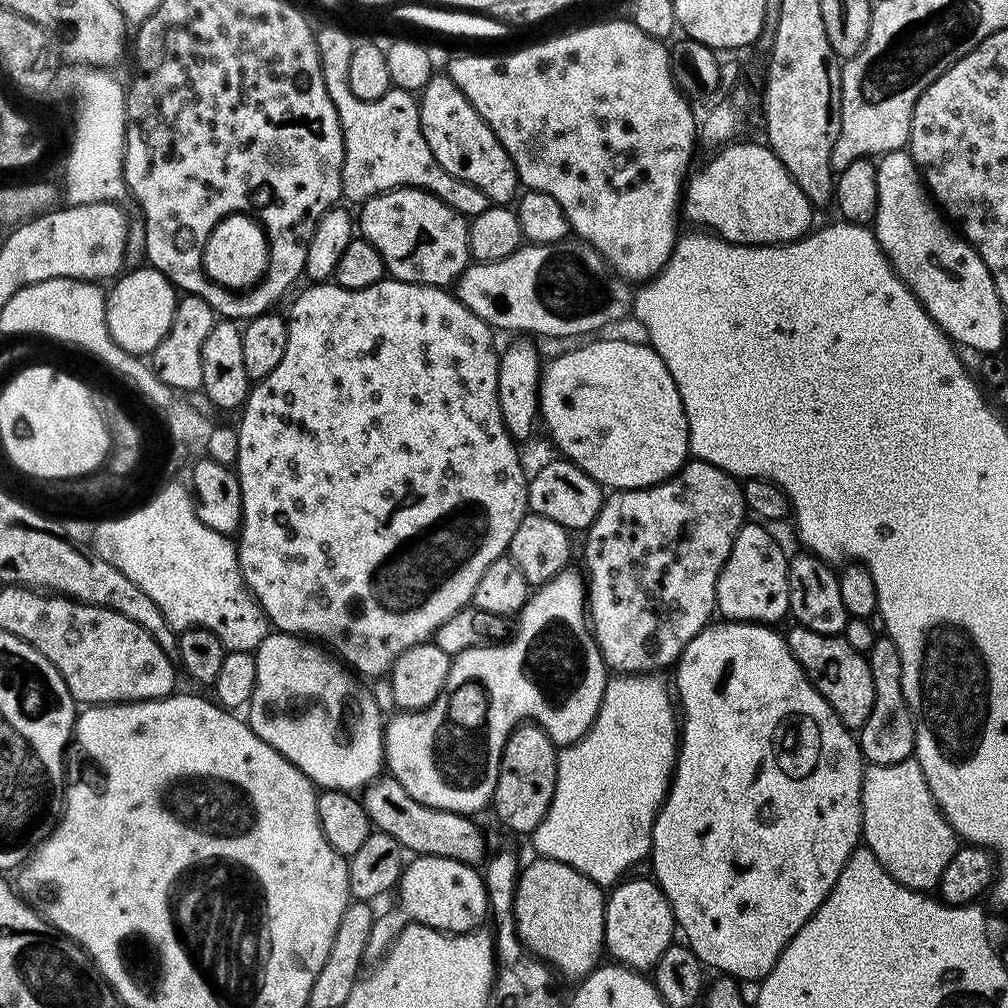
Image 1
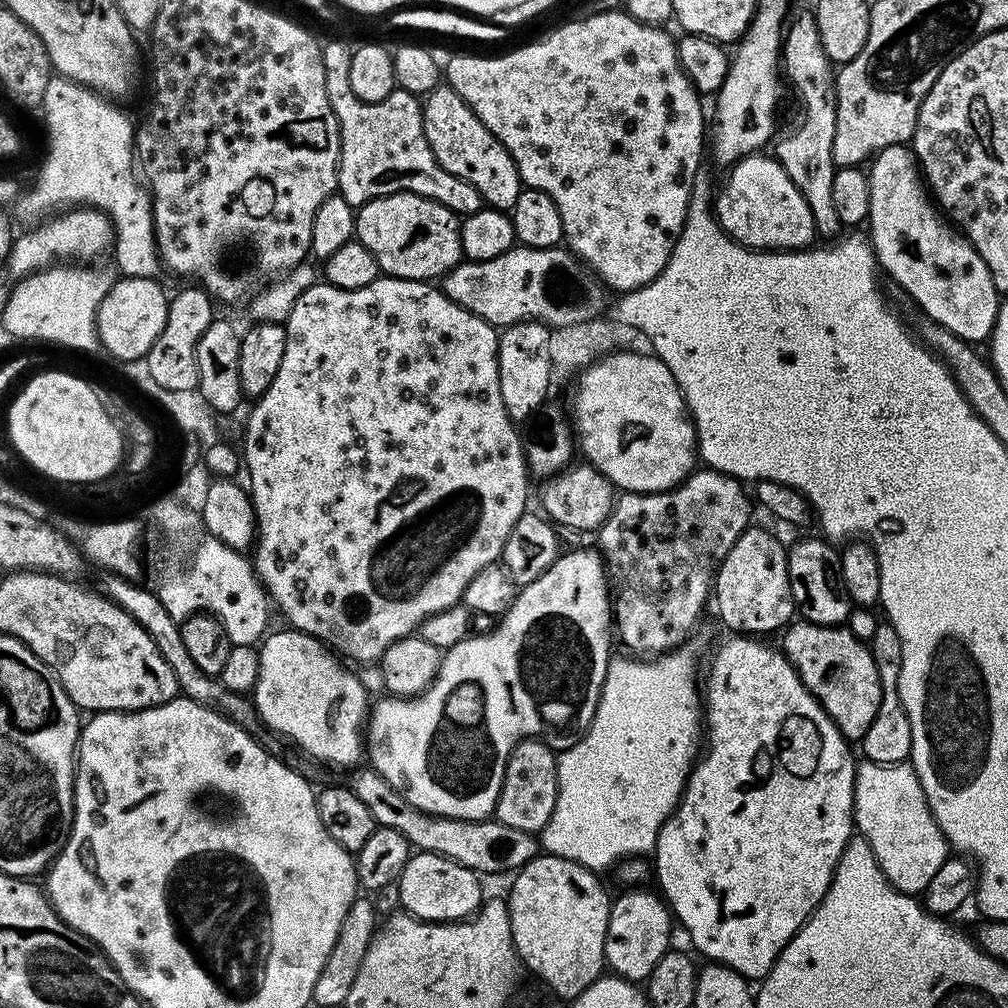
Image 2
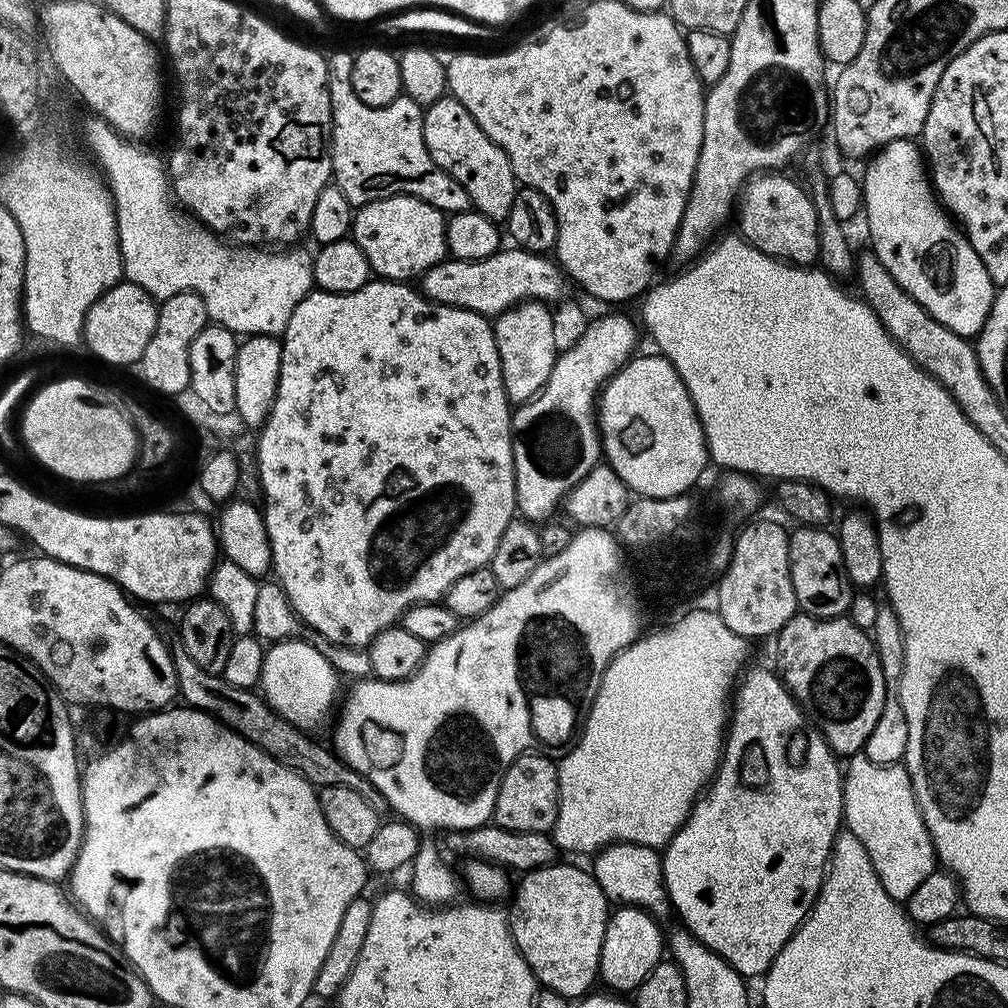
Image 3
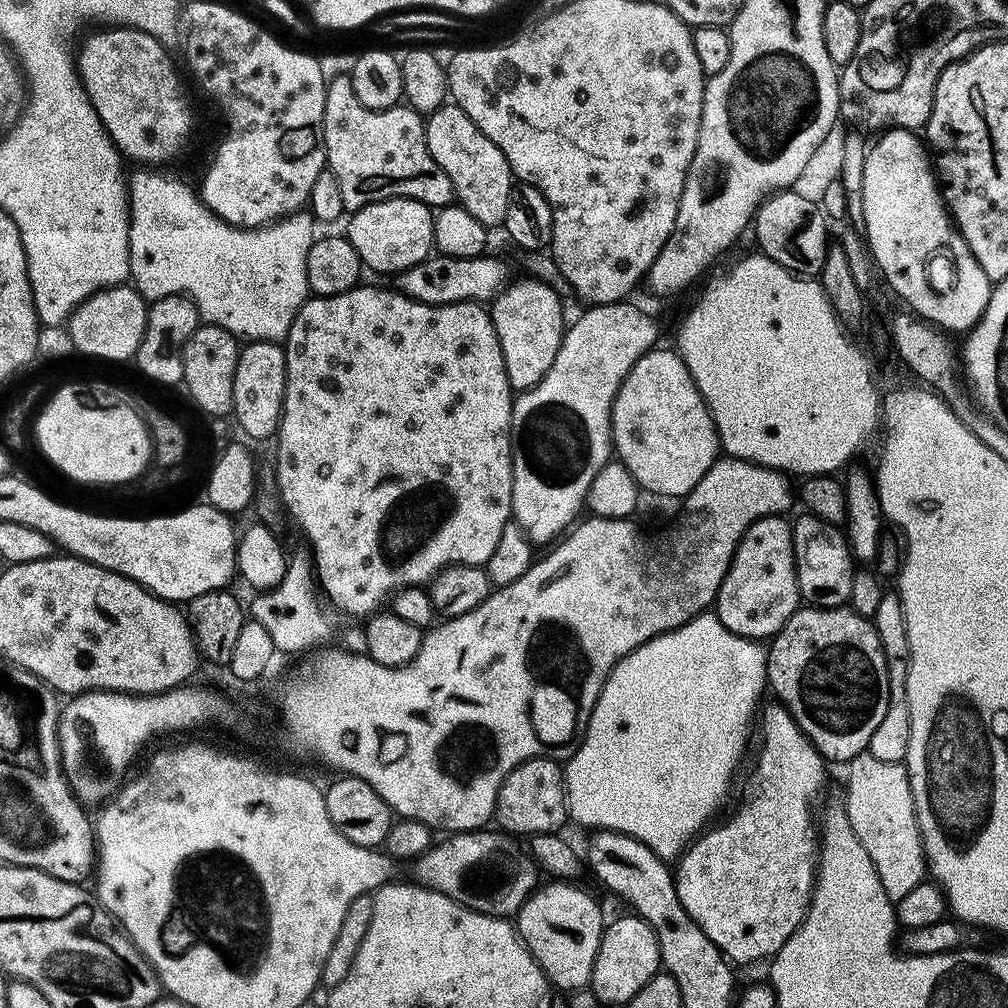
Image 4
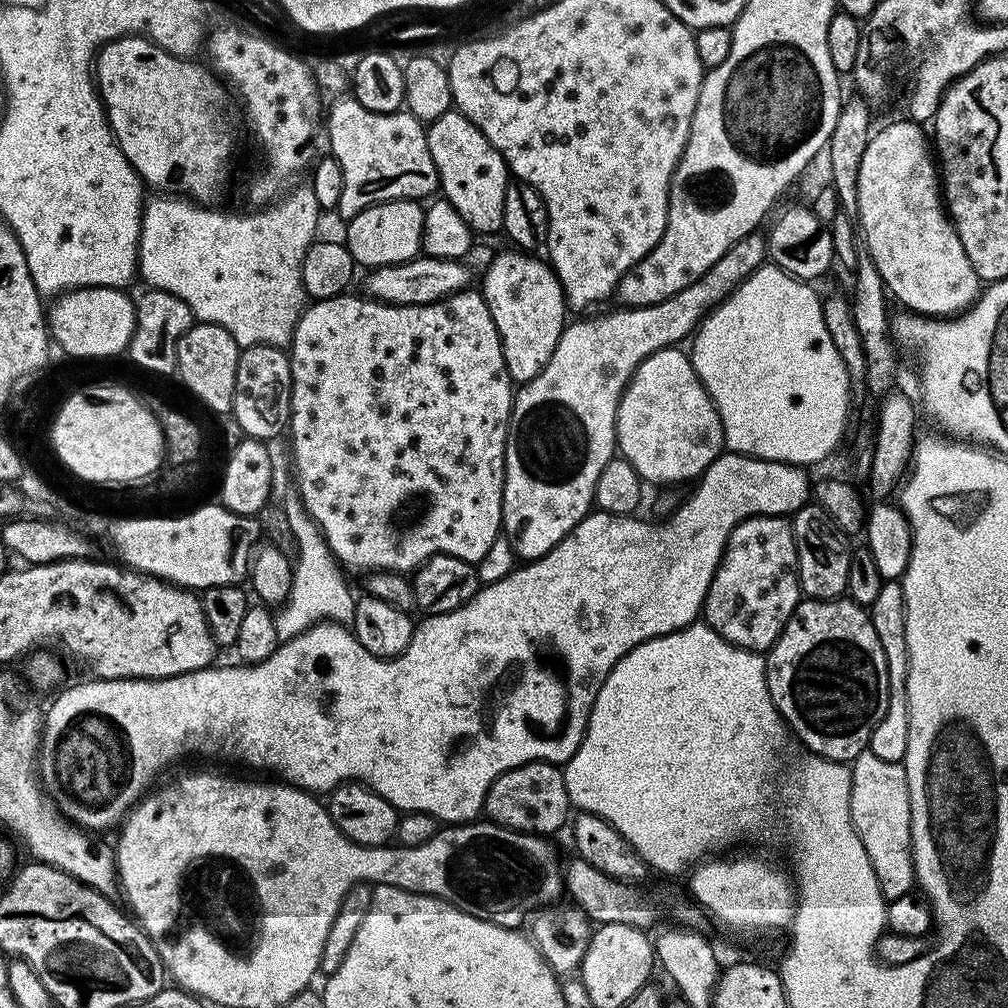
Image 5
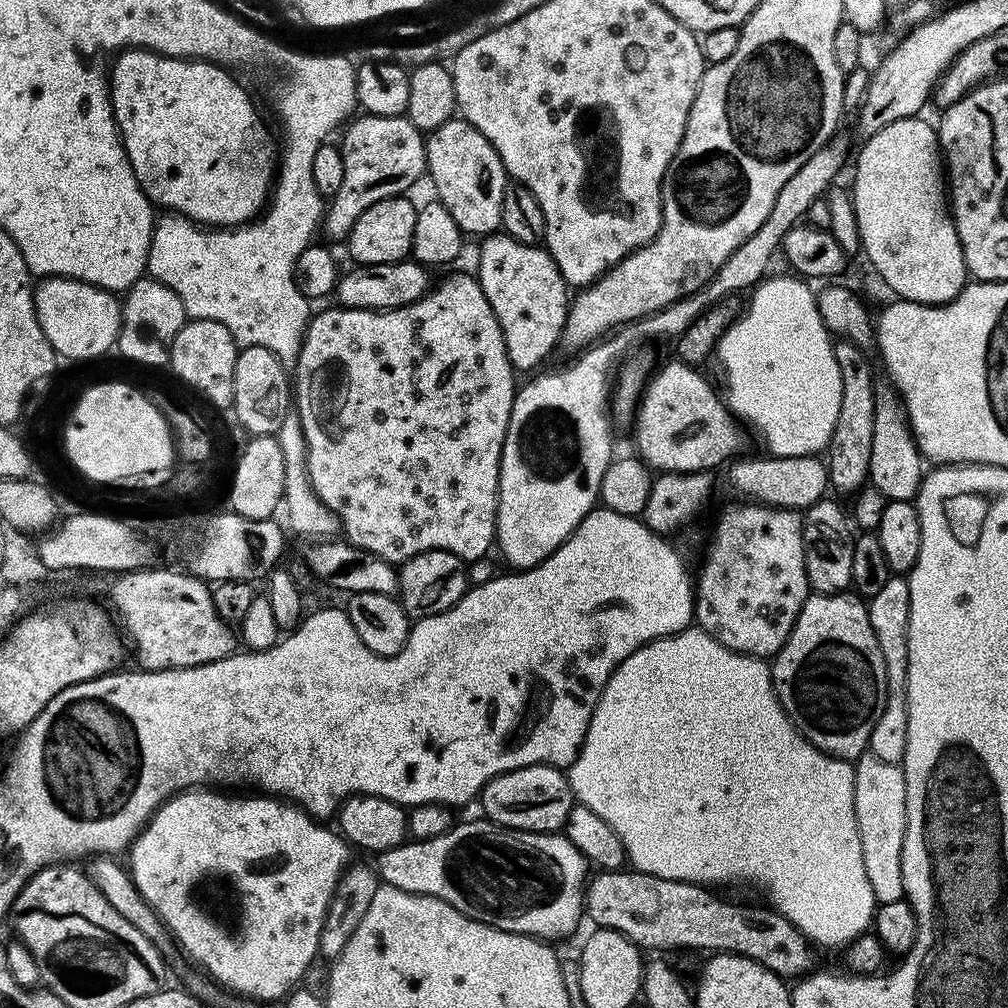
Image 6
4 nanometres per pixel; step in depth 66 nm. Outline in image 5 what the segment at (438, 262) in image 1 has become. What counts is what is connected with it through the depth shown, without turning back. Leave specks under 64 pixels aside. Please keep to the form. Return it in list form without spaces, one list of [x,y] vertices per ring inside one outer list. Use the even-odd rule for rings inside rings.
[[[387,200],[384,204],[375,204],[362,210],[357,216],[347,221],[348,237],[346,243],[353,261],[357,265],[365,264],[365,269],[381,268],[387,264],[401,264],[421,255],[424,242],[424,213],[425,209],[414,200]]]

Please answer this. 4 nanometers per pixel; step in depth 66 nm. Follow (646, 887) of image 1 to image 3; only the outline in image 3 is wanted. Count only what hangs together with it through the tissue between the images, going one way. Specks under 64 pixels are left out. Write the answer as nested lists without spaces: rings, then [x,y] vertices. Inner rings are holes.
[[[620,906],[609,915],[608,925],[605,930],[605,937],[602,939],[599,983],[605,984],[605,989],[611,990],[616,994],[632,994],[635,993],[638,985],[646,978],[646,974],[650,974],[650,970],[654,970],[654,966],[659,964],[666,952],[666,936],[660,933],[661,926],[658,920],[651,913],[644,911],[642,908],[630,908]]]

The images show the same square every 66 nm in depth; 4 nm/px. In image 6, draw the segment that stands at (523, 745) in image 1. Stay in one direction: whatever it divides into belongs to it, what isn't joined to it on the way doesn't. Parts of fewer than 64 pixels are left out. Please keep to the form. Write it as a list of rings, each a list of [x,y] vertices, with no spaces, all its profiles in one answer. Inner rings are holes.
[[[531,764],[518,770],[500,772],[482,789],[478,797],[478,804],[484,807],[483,815],[492,823],[500,824],[503,828],[515,828],[518,832],[547,832],[549,834],[559,833],[563,829],[573,803],[571,779],[553,764]]]

